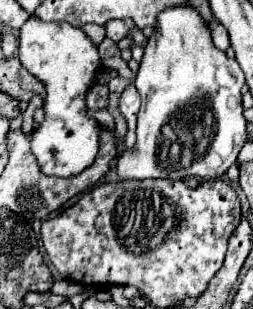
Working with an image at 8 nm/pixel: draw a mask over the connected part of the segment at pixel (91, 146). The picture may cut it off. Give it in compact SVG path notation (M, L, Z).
M29 16L29 20L19 28L19 60L25 70L35 74L47 86L45 96L45 122L31 134L31 150L35 152L43 174L47 176L75 176L85 170L97 156L99 150L99 128L95 120L87 120L85 112L85 92L95 82L95 72L101 68L101 60L97 54L97 46L87 38L81 28L75 28L67 22L43 22L37 16Z

